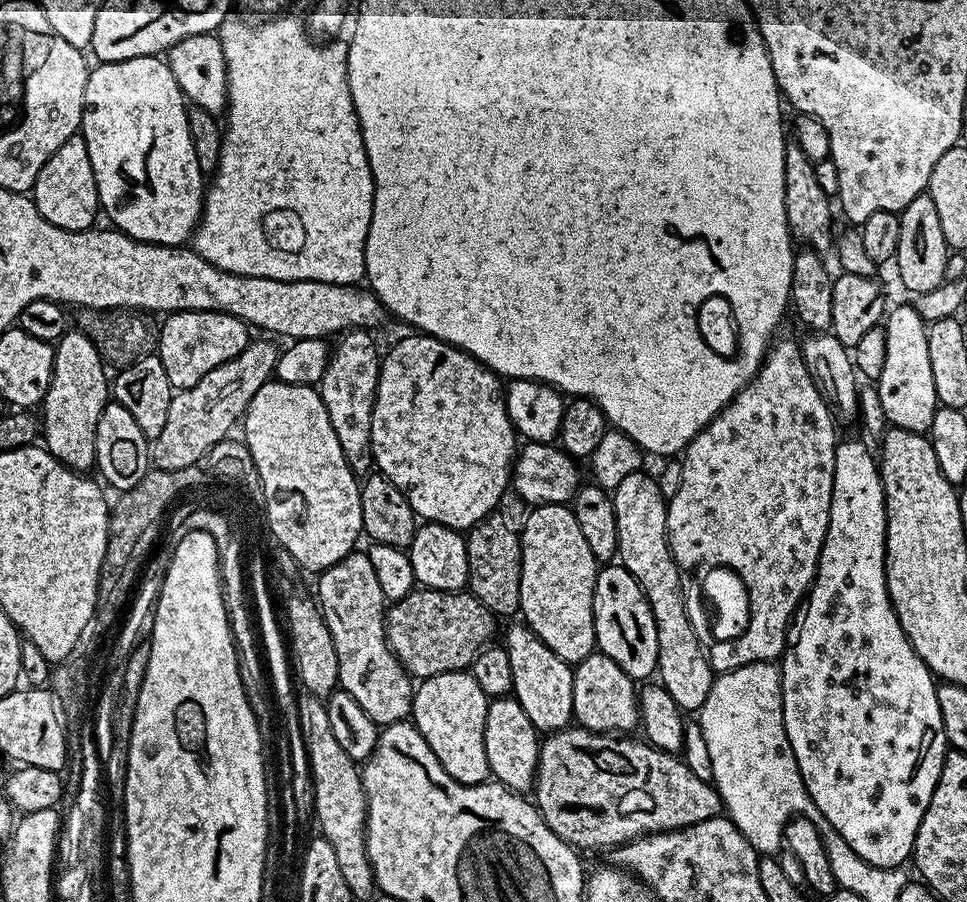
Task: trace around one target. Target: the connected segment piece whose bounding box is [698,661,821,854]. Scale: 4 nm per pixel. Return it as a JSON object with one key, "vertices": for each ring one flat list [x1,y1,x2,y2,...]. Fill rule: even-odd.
{"vertices":[[771,661,748,663,738,670,719,673,711,686,710,694,698,713,702,738,710,749,710,766,714,766,711,783,720,794,720,803,728,819,742,830,742,834,760,854,776,854,782,848,784,827,799,814,812,821,821,819,818,806,804,788,794,750,784,725,784,707,781,698,780,669]]}

